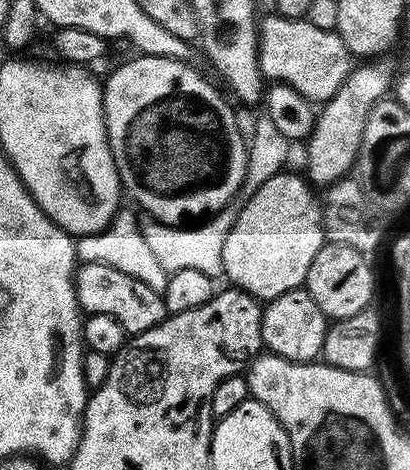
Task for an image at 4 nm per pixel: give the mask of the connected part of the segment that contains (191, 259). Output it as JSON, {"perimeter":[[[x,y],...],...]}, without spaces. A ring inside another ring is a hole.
{"perimeter":[[[241,196],[233,197],[220,212],[213,214],[209,219],[203,220],[193,227],[166,225],[162,221],[155,221],[153,217],[146,215],[140,221],[142,234],[144,239],[148,239],[148,248],[152,251],[152,255],[156,255],[160,267],[164,267],[167,274],[191,269],[192,271],[200,271],[211,279],[218,279],[218,277],[223,276],[222,252],[224,251],[224,239],[236,223],[240,211],[244,211],[245,206],[245,200]]]}

